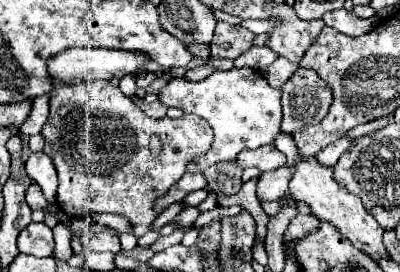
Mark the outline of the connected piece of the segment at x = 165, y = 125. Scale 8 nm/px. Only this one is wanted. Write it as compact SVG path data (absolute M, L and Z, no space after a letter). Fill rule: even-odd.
M97 80L97 82L75 82L65 84L53 92L51 98L51 114L41 130L45 138L45 152L51 156L57 174L59 174L59 188L57 188L57 204L69 216L91 216L97 212L111 212L125 216L131 224L131 232L135 236L143 236L151 230L157 212L153 208L159 196L165 196L173 184L177 184L189 160L199 156L209 148L213 142L213 130L205 120L193 114L183 114L181 118L149 118L131 98L127 98L119 86L111 82ZM151 136L159 136L161 152L155 156L149 150Z

